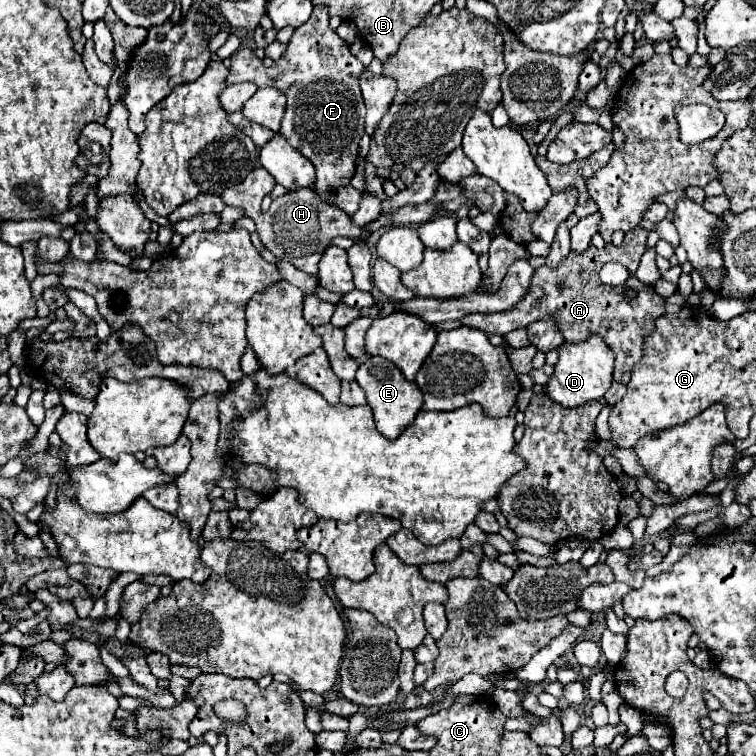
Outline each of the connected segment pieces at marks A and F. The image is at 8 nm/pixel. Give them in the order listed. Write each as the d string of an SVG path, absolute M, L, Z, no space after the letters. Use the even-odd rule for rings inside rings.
M636 227L636 229L626 233L622 245L606 243L604 249L596 249L590 245L584 253L578 253L578 255L570 253L568 259L564 259L558 267L542 265L534 271L534 277L530 281L530 289L524 293L524 297L512 309L506 309L500 313L490 313L490 315L472 313L472 315L462 317L460 323L464 327L480 329L486 335L494 335L494 333L506 335L512 329L528 327L532 321L536 321L544 315L552 315L558 323L558 329L564 335L564 341L574 343L574 341L586 339L592 333L598 333L616 355L614 381L620 381L626 385L630 381L632 365L636 361L640 361L644 335L650 333L650 329L654 327L654 319L664 313L664 299L660 295L656 295L656 291L652 287L644 287L634 277L634 271L638 269L640 257L646 251L646 237L648 237L648 231ZM608 261L620 261L622 265L628 267L632 277L626 281L624 287L634 287L638 291L636 299L632 299L632 301L624 299L622 297L624 287L604 285L598 279L600 267Z
M316 5L312 17L294 31L284 55L272 67L264 67L252 49L238 49L230 57L228 83L250 81L258 87L276 87L288 97L280 133L314 163L314 187L328 203L332 201L336 185L348 185L356 171L358 143L364 133L366 115L358 87L362 67L364 65L350 53L348 43L328 27L328 9L322 5Z

